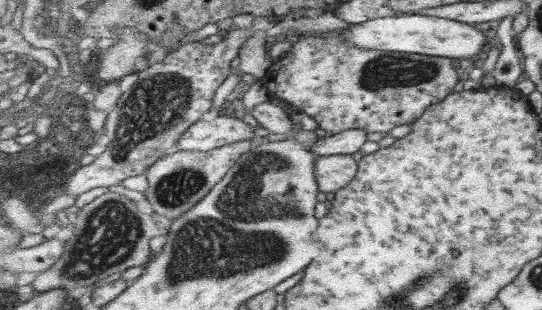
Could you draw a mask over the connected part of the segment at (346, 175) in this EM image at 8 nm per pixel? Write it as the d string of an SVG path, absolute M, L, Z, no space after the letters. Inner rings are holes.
M334 154L317 159L321 191L338 193L356 179L360 166L352 154Z

